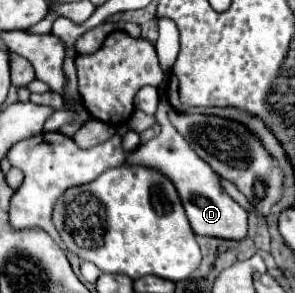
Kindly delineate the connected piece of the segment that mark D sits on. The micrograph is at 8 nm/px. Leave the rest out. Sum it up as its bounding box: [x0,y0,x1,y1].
[127,113,247,239]

